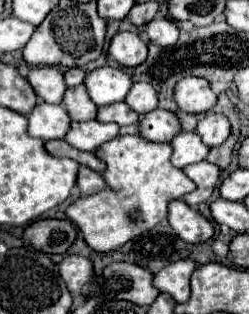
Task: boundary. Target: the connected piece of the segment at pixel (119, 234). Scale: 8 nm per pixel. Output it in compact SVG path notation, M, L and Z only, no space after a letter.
M138 134L118 136L102 144L96 156L106 162L104 178L110 188L94 196L80 196L66 210L66 216L78 226L88 246L96 252L116 250L134 236L154 228L168 216L170 200L178 200L196 188L180 168L172 166L170 144L150 142Z

